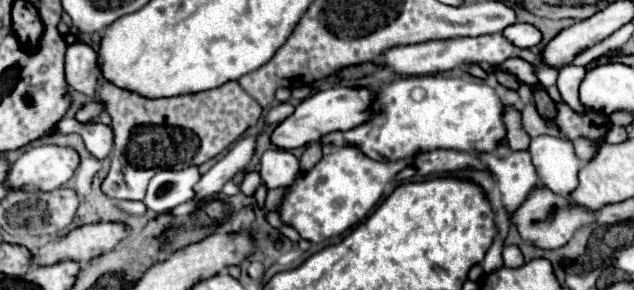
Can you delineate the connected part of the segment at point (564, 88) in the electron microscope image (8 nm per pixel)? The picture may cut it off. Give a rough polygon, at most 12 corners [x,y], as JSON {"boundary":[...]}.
{"boundary":[[569,64],[560,69],[556,87],[562,100],[584,112],[578,100],[585,67]]}

